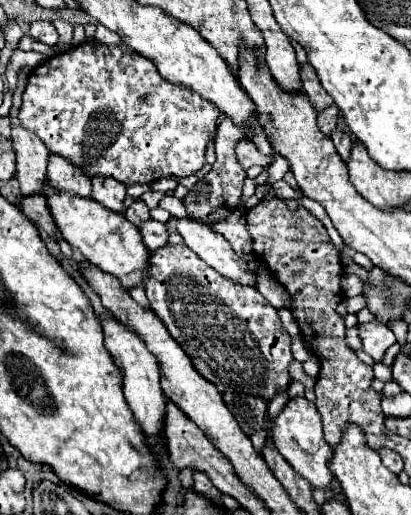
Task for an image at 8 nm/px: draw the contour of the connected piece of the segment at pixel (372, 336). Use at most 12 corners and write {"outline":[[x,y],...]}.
{"outline":[[359,324],[363,350],[377,362],[395,344],[385,324]]}

